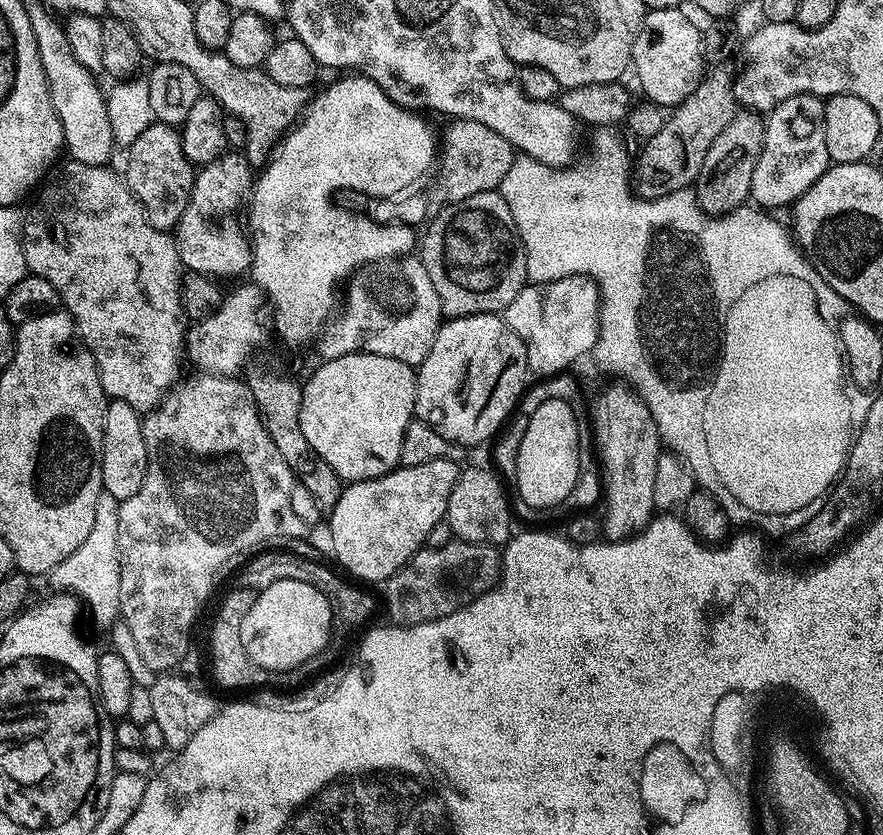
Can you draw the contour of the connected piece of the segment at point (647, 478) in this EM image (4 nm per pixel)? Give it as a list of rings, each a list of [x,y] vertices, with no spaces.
[[[631,387],[612,388],[591,409],[594,448],[602,477],[602,532],[609,541],[627,540],[643,532],[653,519],[654,466],[662,451],[652,414]]]

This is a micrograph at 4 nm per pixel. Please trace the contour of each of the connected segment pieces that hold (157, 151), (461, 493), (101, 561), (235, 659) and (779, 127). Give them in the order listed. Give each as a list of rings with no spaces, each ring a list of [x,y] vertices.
[[[154,122],[149,128],[142,130],[139,138],[134,138],[134,142],[126,150],[126,156],[128,188],[140,199],[148,221],[163,232],[175,229],[196,184],[194,165],[182,150],[179,131],[171,124]]]
[[[465,467],[461,471],[450,494],[446,519],[457,541],[466,544],[504,546],[514,532],[514,512],[510,504],[508,508],[508,496],[504,493],[505,485],[501,477],[491,467],[488,468]]]
[[[101,493],[98,498],[98,510],[94,510],[94,530],[90,530],[86,542],[82,542],[82,546],[78,546],[74,554],[70,554],[61,564],[54,566],[54,570],[46,577],[47,583],[50,582],[56,587],[53,589],[75,594],[83,603],[85,600],[93,618],[104,626],[113,624],[120,613],[119,509],[119,500],[108,493]]]
[[[239,586],[220,604],[220,609],[216,612],[216,617],[212,620],[212,629],[208,632],[208,652],[212,655],[212,676],[224,688],[256,688],[259,684],[268,684],[271,680],[277,680],[280,684],[300,684],[307,678],[308,672],[316,676],[320,668],[328,668],[336,660],[335,647],[329,646],[316,655],[315,661],[303,664],[292,669],[291,672],[267,672],[262,666],[250,662],[246,650],[242,646],[242,618],[246,618],[246,610],[254,606],[258,593],[249,588]]]
[[[795,96],[773,108],[766,120],[764,149],[754,166],[751,199],[761,209],[795,205],[796,200],[830,166],[824,129],[824,100],[819,96]]]

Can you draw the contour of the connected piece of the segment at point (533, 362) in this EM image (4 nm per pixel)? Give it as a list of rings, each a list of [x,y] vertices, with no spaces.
[[[567,276],[561,280],[549,280],[547,282],[529,283],[506,306],[502,313],[502,319],[518,338],[526,346],[528,355],[528,371],[540,378],[558,376],[569,371],[568,368],[583,352],[591,353],[596,346],[598,335],[598,315],[600,310],[600,292],[596,285],[587,276]]]

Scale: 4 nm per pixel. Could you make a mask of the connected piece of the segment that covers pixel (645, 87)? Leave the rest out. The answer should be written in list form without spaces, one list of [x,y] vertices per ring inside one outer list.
[[[653,8],[645,11],[644,21],[640,27],[640,33],[636,37],[632,47],[631,67],[636,68],[636,80],[640,83],[643,95],[652,103],[661,106],[675,106],[690,98],[694,90],[699,86],[706,71],[704,63],[704,47],[700,45],[702,32],[690,17],[680,8]]]

